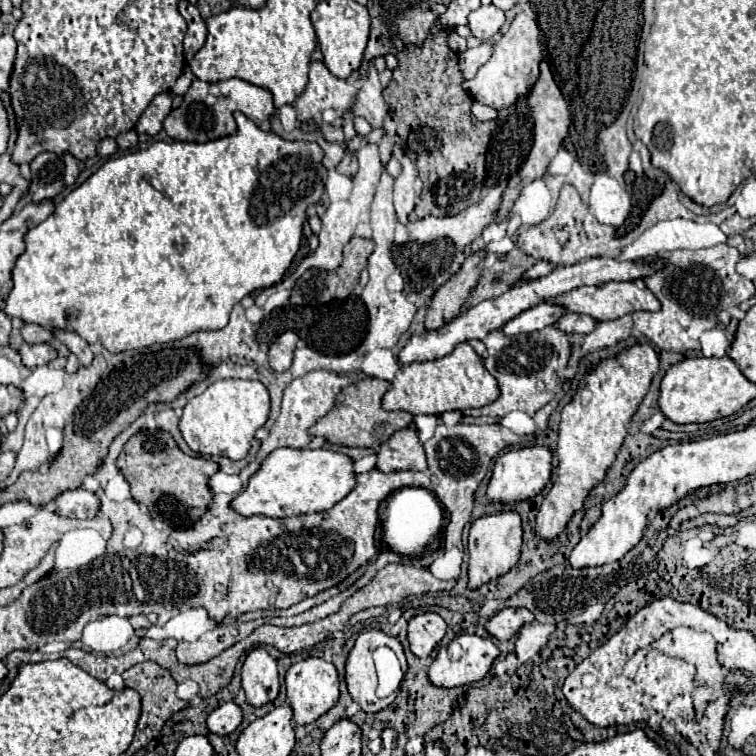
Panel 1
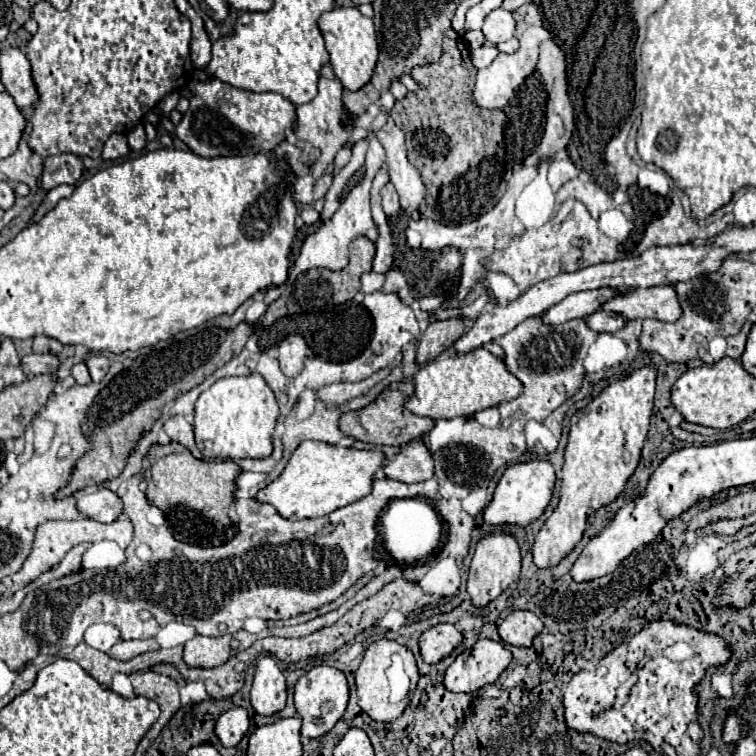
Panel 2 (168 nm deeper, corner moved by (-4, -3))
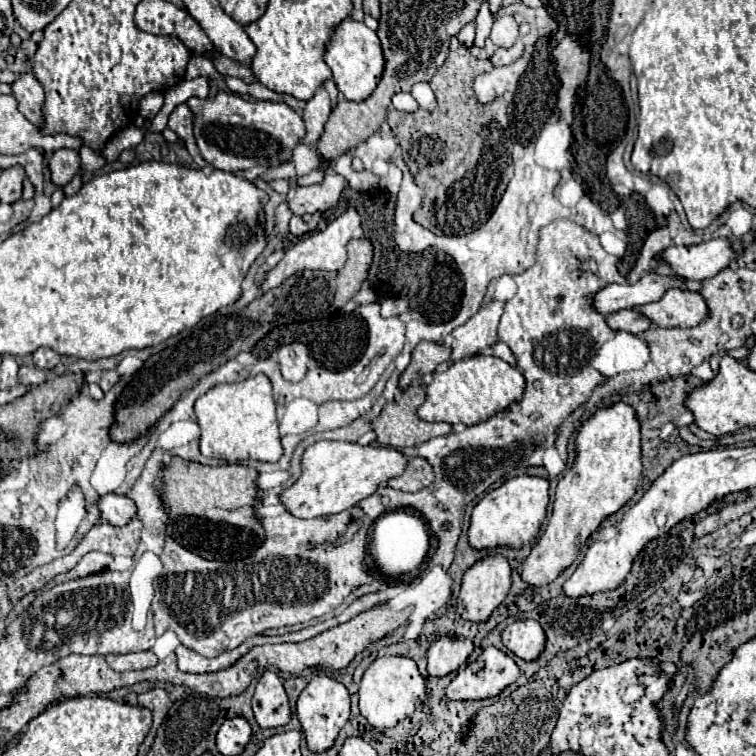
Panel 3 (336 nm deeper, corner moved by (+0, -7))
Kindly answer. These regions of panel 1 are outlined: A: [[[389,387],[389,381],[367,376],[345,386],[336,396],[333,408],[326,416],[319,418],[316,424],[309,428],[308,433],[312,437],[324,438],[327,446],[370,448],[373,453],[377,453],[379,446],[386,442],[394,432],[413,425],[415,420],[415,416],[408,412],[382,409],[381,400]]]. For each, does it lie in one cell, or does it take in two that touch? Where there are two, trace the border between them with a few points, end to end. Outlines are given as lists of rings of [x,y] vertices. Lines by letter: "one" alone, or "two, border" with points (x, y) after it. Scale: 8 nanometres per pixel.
A: one

